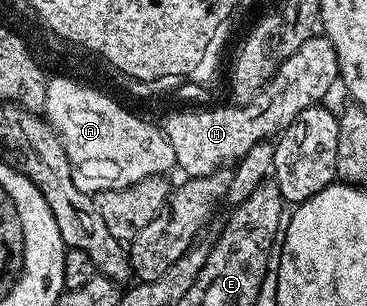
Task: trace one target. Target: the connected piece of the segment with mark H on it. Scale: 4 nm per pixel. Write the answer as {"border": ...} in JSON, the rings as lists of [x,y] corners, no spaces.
{"border":[[[317,33],[300,51],[287,56],[280,69],[265,84],[258,98],[232,107],[189,106],[189,111],[174,111],[162,122],[164,135],[174,145],[177,168],[191,177],[208,175],[225,165],[232,165],[264,140],[279,136],[302,113],[302,109],[317,106],[320,99],[340,79],[340,66],[331,41]]]}

